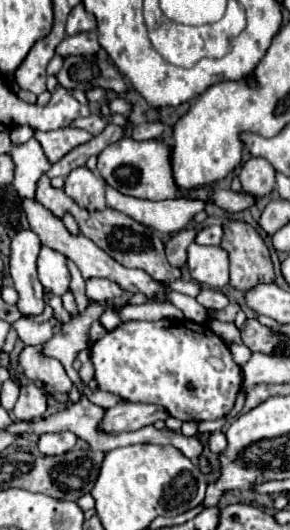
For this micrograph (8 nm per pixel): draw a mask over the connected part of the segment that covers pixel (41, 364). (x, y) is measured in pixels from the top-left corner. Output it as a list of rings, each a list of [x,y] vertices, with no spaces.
[[[42,344],[28,345],[26,349],[20,353],[20,363],[22,363],[22,369],[24,369],[24,375],[32,381],[40,381],[38,385],[42,383],[48,383],[52,385],[54,389],[62,391],[62,393],[68,393],[72,389],[72,381],[68,379],[62,363],[58,359],[50,359],[50,357],[44,357],[41,354]]]

